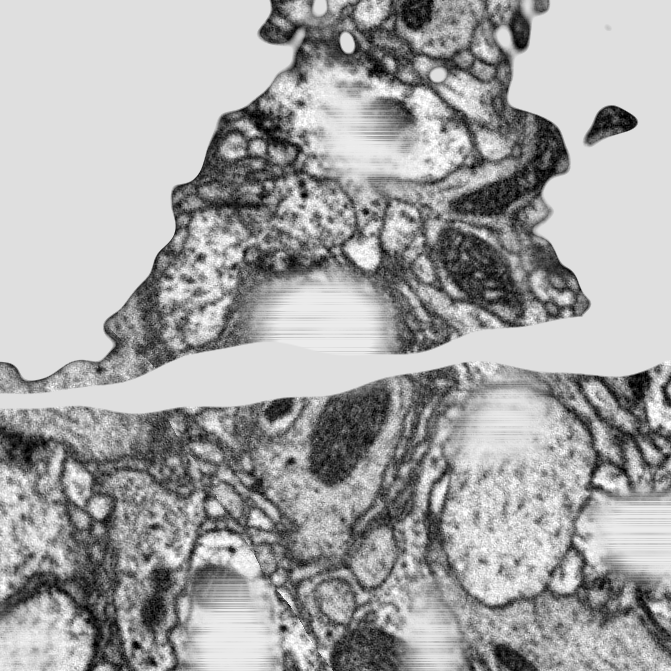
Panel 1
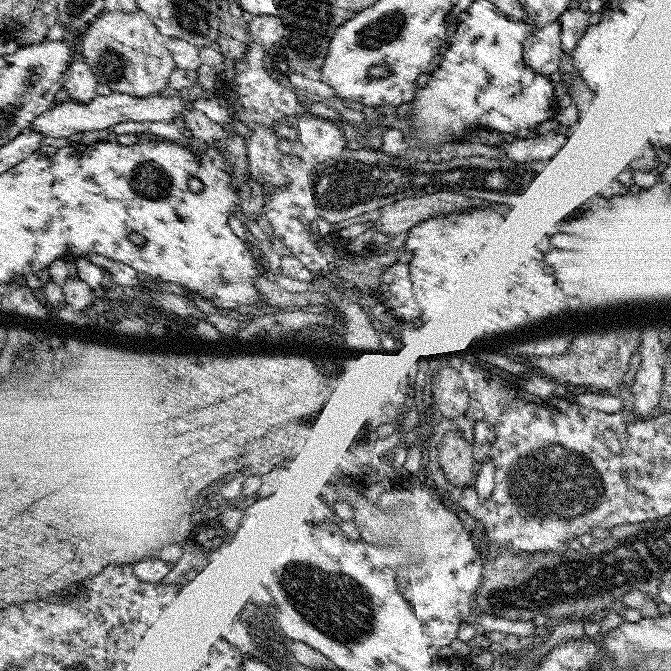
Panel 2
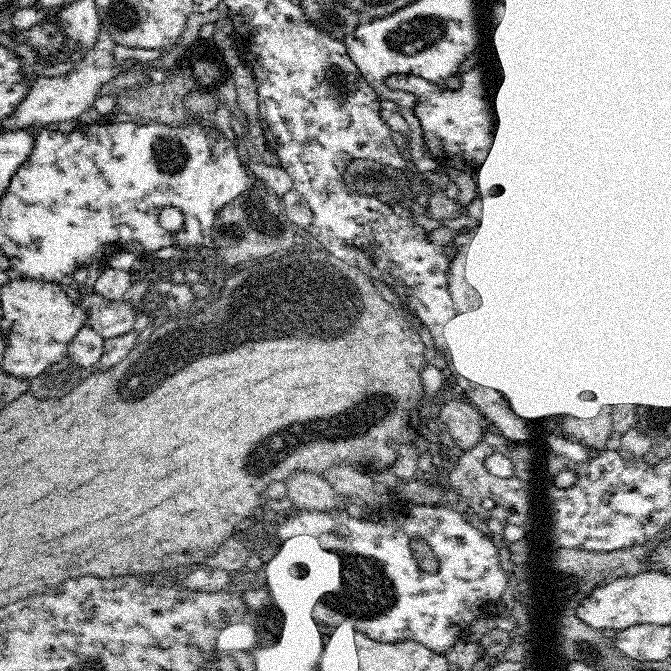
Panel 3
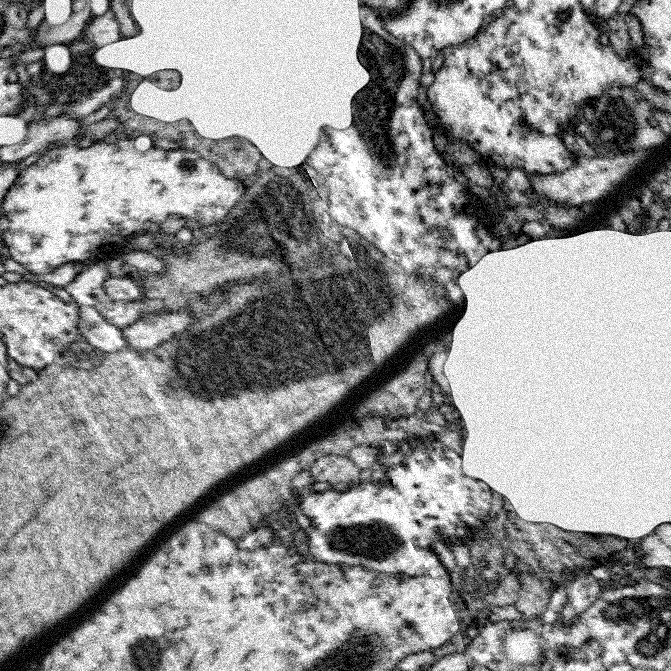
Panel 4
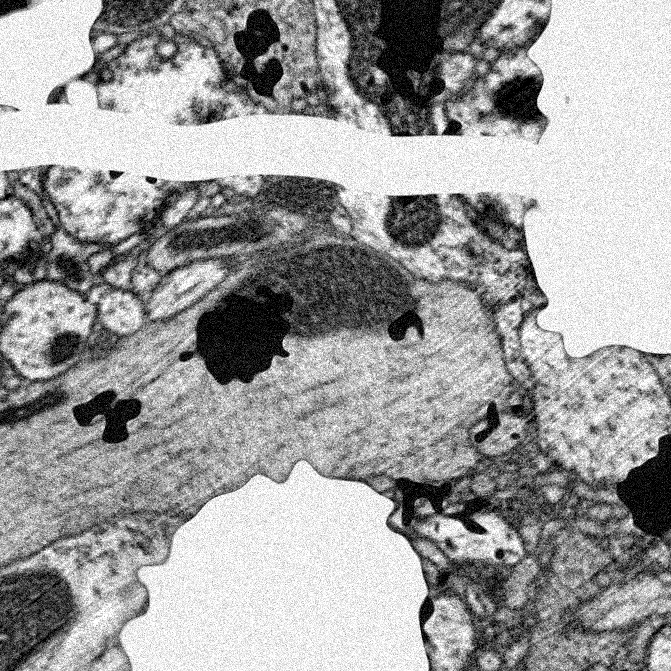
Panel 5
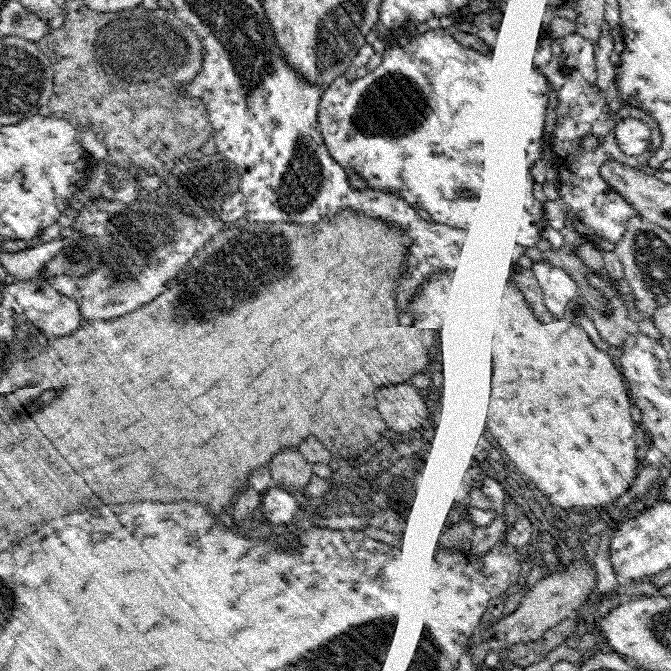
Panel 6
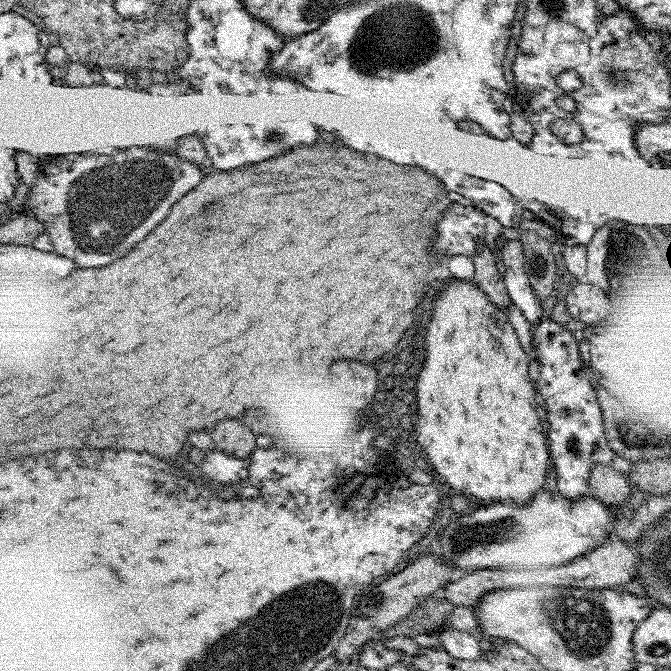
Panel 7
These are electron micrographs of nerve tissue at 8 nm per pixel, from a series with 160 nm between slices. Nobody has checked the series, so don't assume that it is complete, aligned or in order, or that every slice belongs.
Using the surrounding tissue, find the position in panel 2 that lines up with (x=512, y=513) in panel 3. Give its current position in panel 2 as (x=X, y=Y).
(x=485, y=486)

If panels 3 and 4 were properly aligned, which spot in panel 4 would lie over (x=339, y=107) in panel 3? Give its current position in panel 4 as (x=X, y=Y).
(x=369, y=90)

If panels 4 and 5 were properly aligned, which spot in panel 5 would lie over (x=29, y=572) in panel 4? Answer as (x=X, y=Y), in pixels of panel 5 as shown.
(x=0, y=516)

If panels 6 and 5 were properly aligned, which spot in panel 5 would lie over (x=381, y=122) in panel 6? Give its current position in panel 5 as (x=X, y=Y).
(x=505, y=115)

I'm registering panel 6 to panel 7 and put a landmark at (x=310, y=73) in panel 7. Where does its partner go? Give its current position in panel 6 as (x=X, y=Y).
(x=320, y=140)

